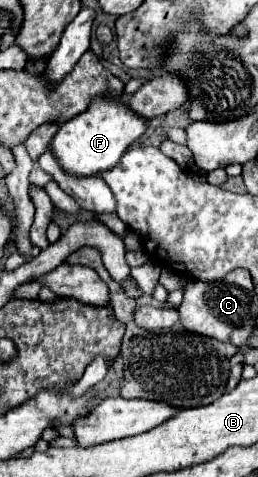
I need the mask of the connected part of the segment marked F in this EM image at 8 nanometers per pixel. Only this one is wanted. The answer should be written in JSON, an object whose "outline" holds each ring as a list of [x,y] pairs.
{"outline":[[[94,99],[90,109],[66,121],[54,135],[50,149],[68,175],[88,177],[114,169],[124,151],[146,131],[146,121],[124,107],[122,99]]]}

